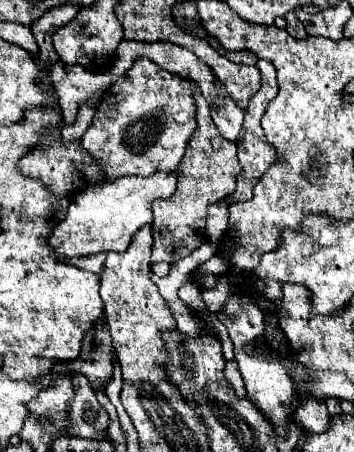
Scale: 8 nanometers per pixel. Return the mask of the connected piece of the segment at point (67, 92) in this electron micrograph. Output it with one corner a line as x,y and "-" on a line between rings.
49,61
49,73
59,93
59,105
63,107
65,123
73,123
77,107
91,99
97,91
103,91
101,83
115,83
115,75
109,71
92,71
81,65
67,65
63,61

